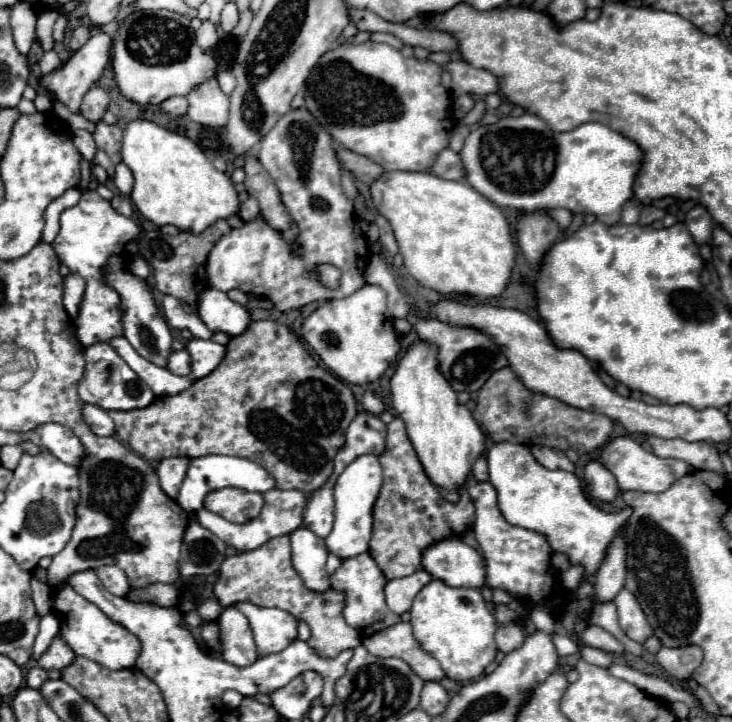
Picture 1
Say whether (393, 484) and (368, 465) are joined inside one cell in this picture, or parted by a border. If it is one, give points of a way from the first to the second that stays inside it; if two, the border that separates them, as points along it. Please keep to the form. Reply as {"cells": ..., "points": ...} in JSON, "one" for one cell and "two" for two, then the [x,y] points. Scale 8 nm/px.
{"cells":"two","points":[[369,552],[372,529],[374,528],[374,505],[383,485],[383,471],[379,457]]}

